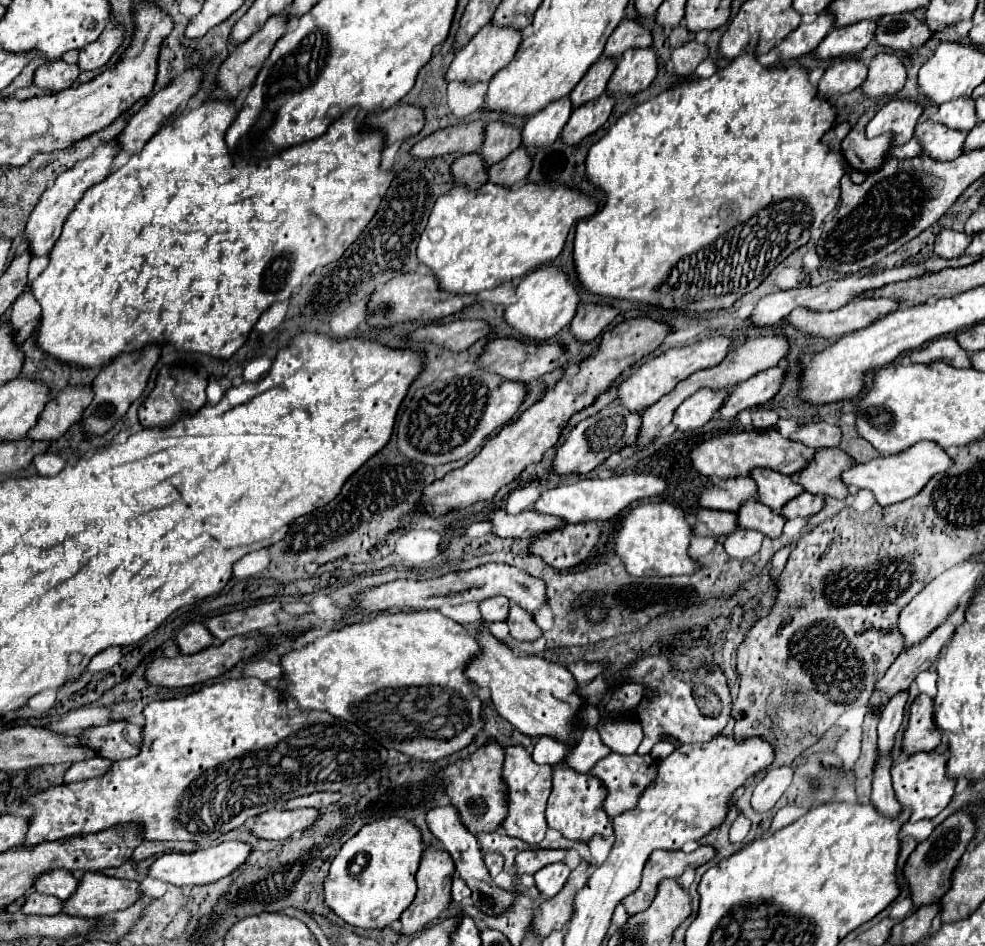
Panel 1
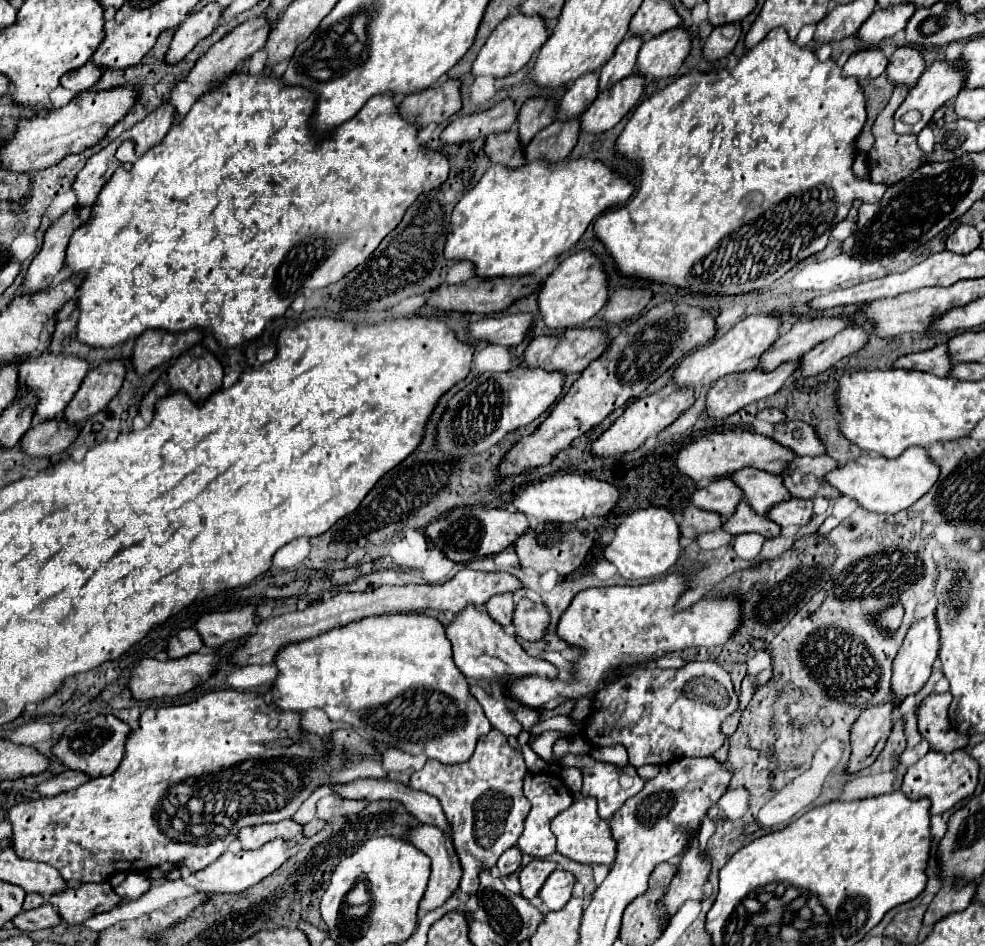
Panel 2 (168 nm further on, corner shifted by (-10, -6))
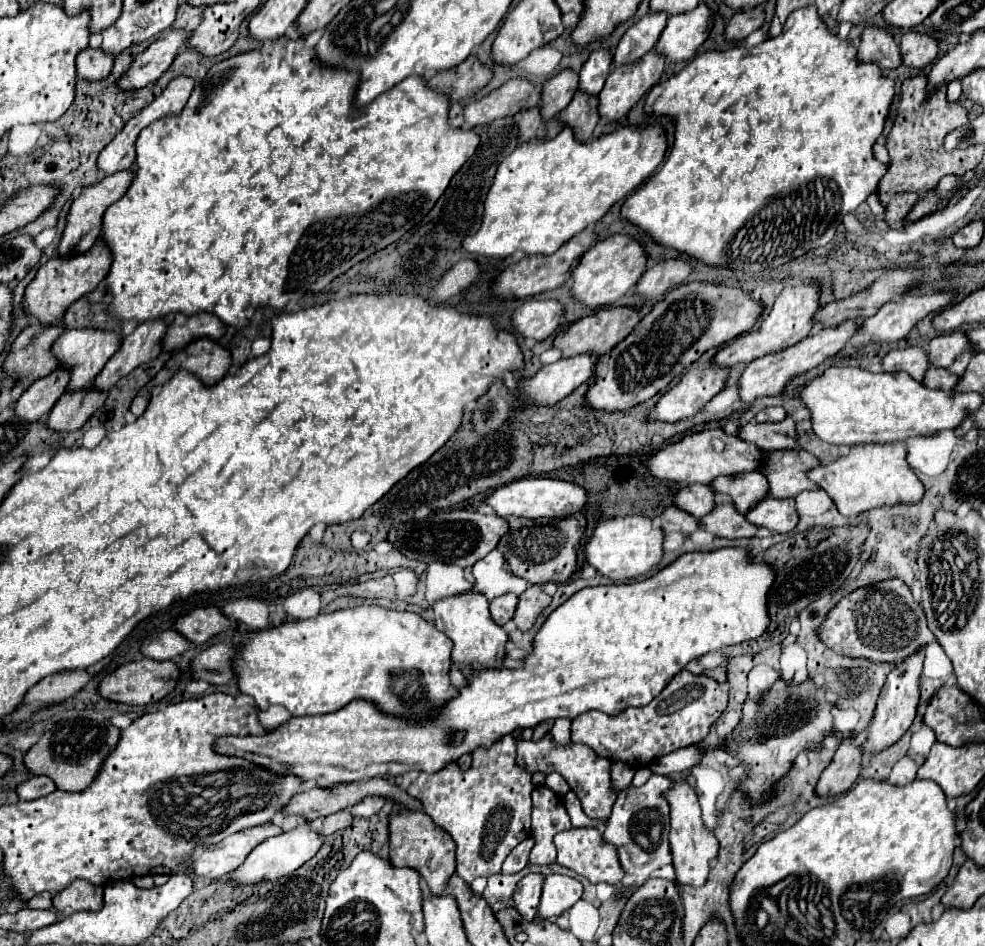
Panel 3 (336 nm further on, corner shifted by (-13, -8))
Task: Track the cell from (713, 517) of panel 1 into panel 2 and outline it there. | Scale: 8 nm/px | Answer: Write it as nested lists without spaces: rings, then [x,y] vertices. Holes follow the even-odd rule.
[[[689,504],[683,508],[683,522],[679,524],[679,530],[681,530],[681,536],[695,538],[701,532],[711,532],[711,530],[721,528],[721,524],[723,524],[723,520],[719,514],[699,510]]]

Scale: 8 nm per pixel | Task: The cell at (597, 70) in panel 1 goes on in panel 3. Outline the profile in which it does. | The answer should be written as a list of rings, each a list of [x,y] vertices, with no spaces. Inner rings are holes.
[[[646,14],[640,22],[628,28],[628,32],[622,36],[622,40],[616,46],[612,68],[632,64],[638,58],[642,58],[646,52],[654,48],[654,44],[660,38],[660,32],[666,26],[666,14]]]

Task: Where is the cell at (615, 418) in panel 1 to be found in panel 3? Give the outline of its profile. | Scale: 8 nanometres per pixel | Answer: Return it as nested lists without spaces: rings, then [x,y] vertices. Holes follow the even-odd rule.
[[[708,366],[704,370],[688,370],[682,380],[670,388],[650,410],[650,422],[680,422],[698,414],[726,382],[728,370]]]

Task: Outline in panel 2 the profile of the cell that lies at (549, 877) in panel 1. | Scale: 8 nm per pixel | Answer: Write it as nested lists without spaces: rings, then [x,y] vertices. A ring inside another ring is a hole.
[[[557,868],[555,872],[551,872],[547,882],[539,890],[539,898],[549,910],[561,910],[571,898],[573,884],[575,884],[575,876],[567,870]]]

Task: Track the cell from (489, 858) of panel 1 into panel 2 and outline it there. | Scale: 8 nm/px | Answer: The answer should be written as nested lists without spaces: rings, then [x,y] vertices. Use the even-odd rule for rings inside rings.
[[[509,848],[501,854],[499,862],[497,862],[497,870],[501,874],[501,878],[507,878],[509,874],[513,874],[517,868],[521,866],[521,850],[519,848]]]

